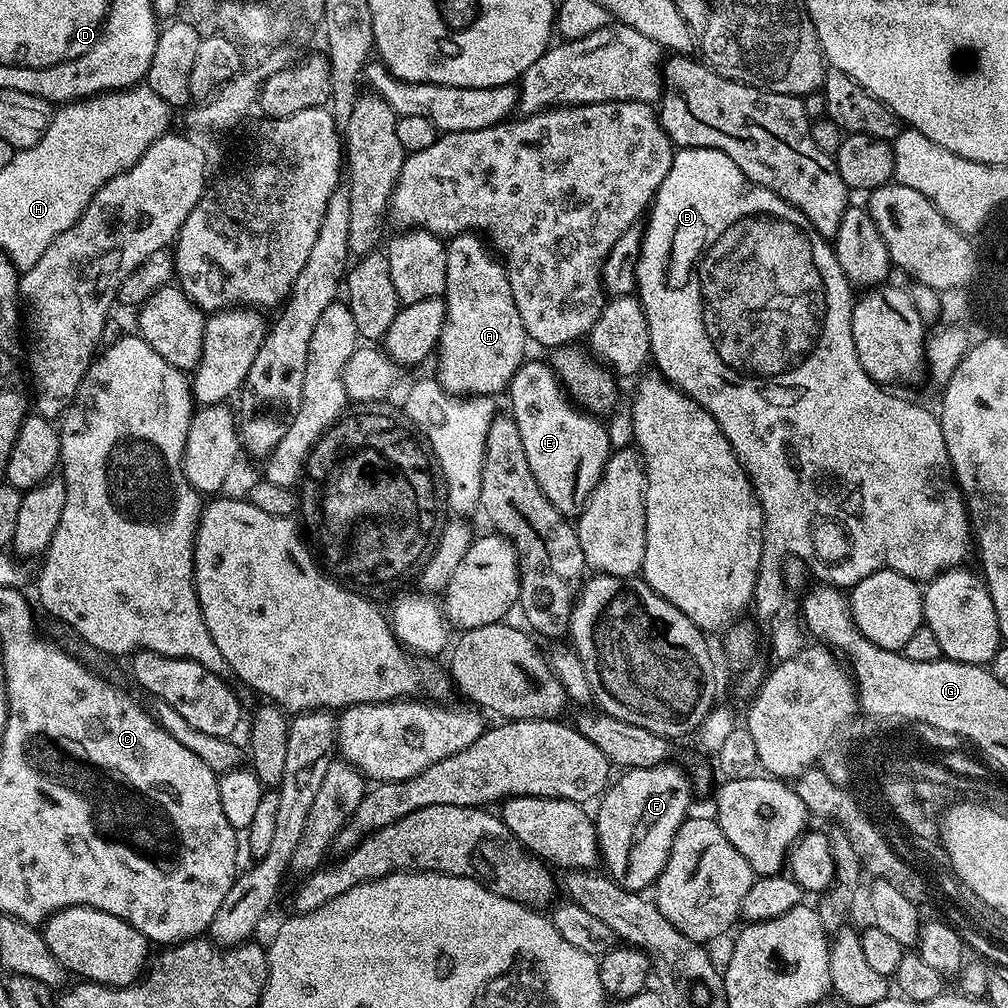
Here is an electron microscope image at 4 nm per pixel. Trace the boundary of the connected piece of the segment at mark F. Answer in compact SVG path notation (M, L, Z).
M665 762L649 768L627 769L621 775L624 777L617 784L615 781L599 797L600 809L594 812L594 819L596 837L600 847L600 860L608 867L605 868L607 875L628 892L643 893L655 885L660 872L666 866L666 858L670 854L670 846L674 842L678 830L684 825L684 821L689 819L688 807L692 804L694 788L690 783L689 773L687 776L678 765L672 763Z

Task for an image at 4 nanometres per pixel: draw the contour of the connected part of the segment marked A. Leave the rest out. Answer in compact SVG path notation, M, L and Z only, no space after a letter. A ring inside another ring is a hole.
M461 232L446 244L446 290L442 297L446 318L435 375L445 392L461 398L503 393L524 363L524 347L530 344L522 318L518 318L518 306L514 306L508 273L491 255L489 245L475 232Z

